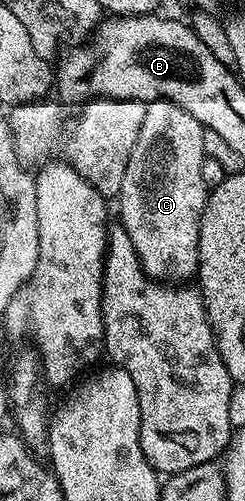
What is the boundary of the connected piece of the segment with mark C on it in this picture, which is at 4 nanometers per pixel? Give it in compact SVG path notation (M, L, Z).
M153 99L147 104L145 109L145 121L141 125L141 133L137 133L137 145L133 145L133 154L129 156L129 166L125 169L125 178L121 181L121 189L117 196L119 202L119 219L118 222L125 229L125 233L129 233L129 241L133 241L133 249L137 249L137 257L141 261L141 265L145 269L145 273L151 279L158 279L162 282L174 284L176 281L187 281L187 279L196 274L199 269L199 226L201 225L201 217L203 210L207 204L209 188L205 185L205 180L201 177L201 165L204 161L203 154L203 126L197 121L197 117L193 117L193 113L187 113L185 109L181 109L181 105L177 105L168 99Z

